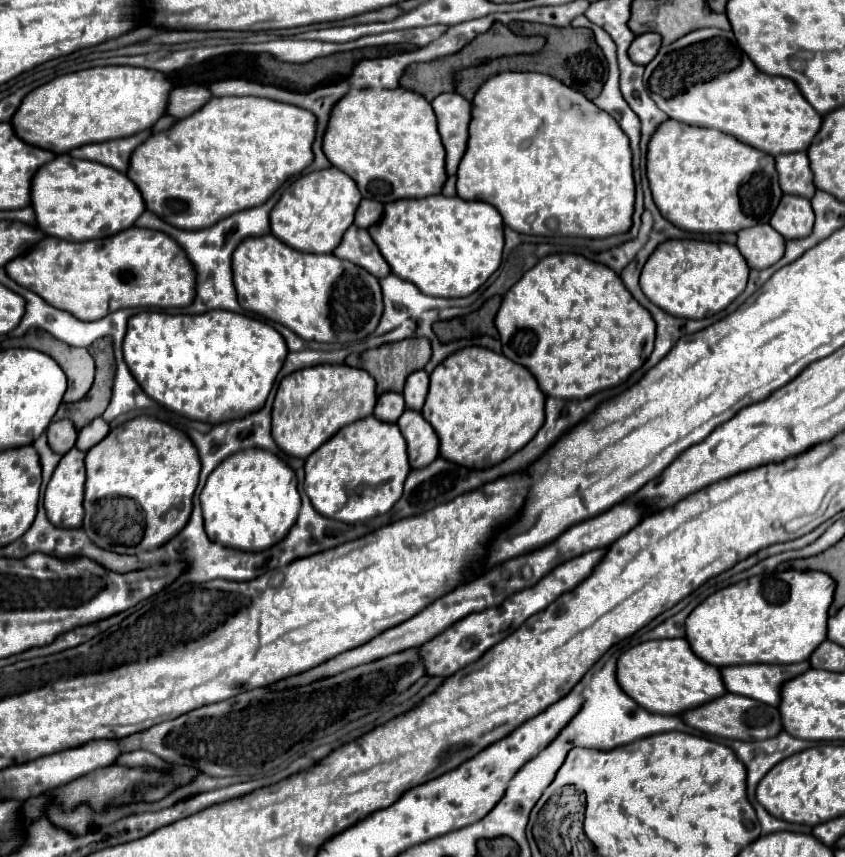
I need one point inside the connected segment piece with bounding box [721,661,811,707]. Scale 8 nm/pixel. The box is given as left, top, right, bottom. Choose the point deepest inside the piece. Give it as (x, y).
(762, 682)

